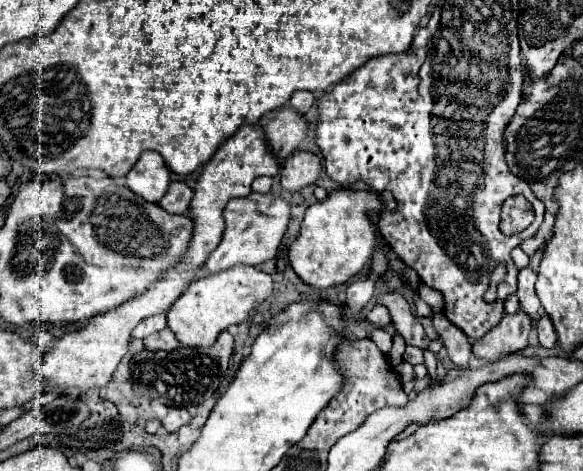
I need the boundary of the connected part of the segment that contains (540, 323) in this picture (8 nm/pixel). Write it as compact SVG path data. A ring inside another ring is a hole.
M544 315L544 317L540 317L540 319L536 321L536 331L538 331L540 343L542 343L544 347L552 347L552 345L556 343L556 339L558 339L556 329L554 329L554 325L552 325L552 319L550 319L548 315Z

